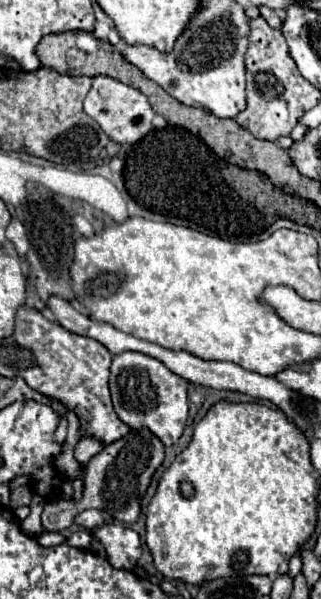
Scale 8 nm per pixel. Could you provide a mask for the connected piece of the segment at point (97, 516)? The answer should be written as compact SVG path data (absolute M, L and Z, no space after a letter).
M84 510L82 514L78 514L78 516L74 518L74 522L80 524L80 526L84 526L86 530L92 530L92 528L104 524L104 516L102 516L98 510Z

